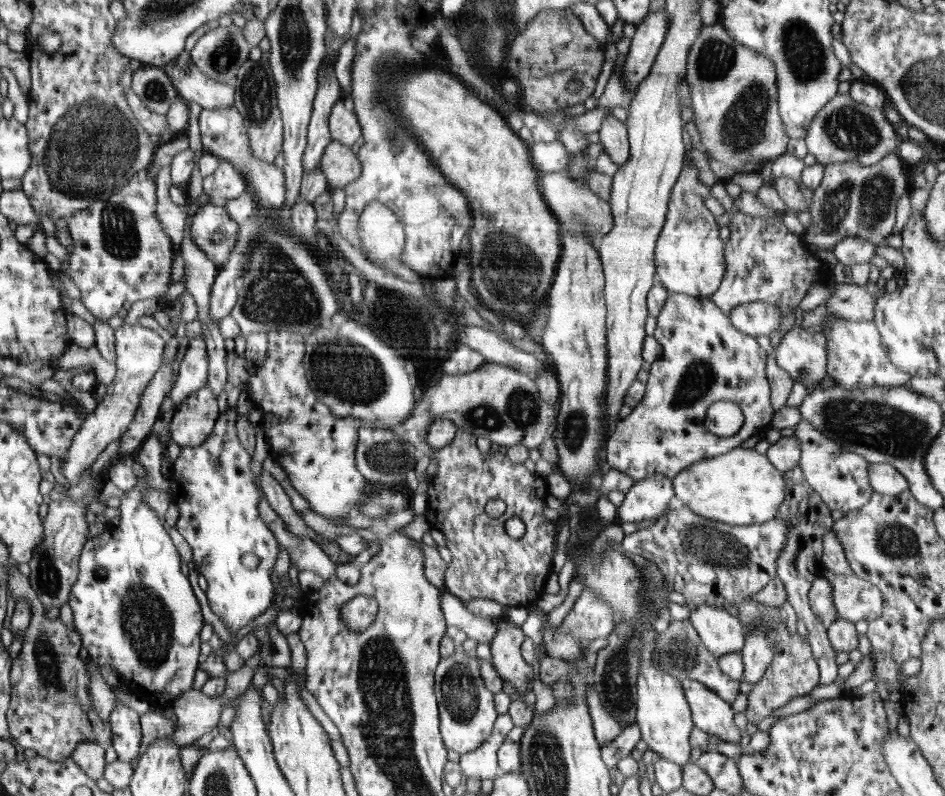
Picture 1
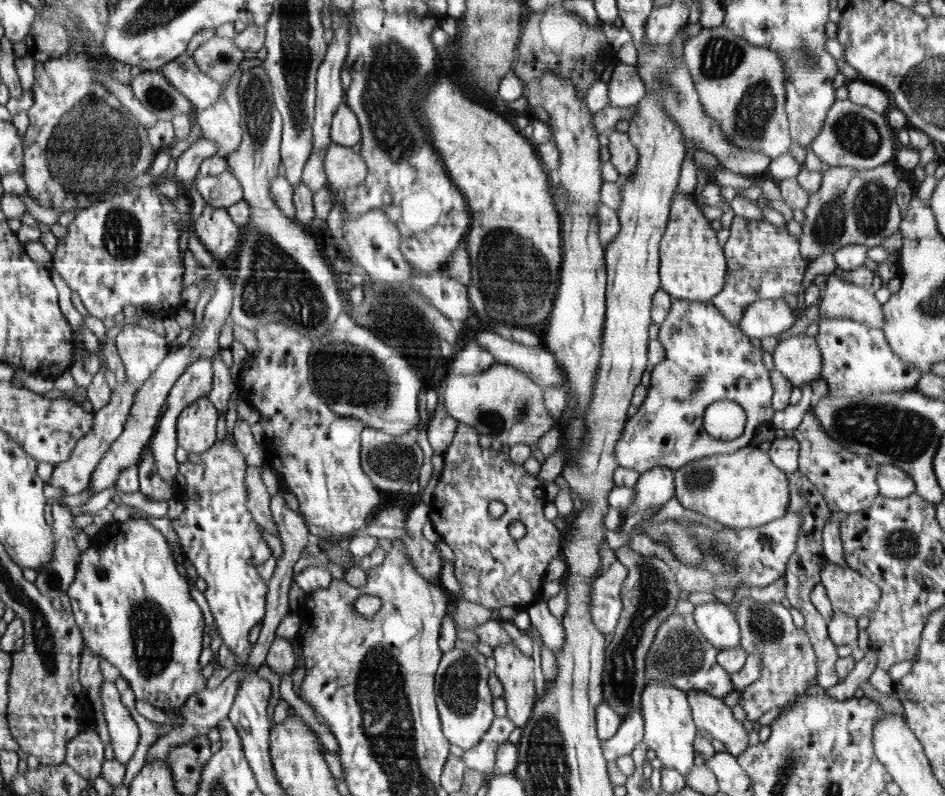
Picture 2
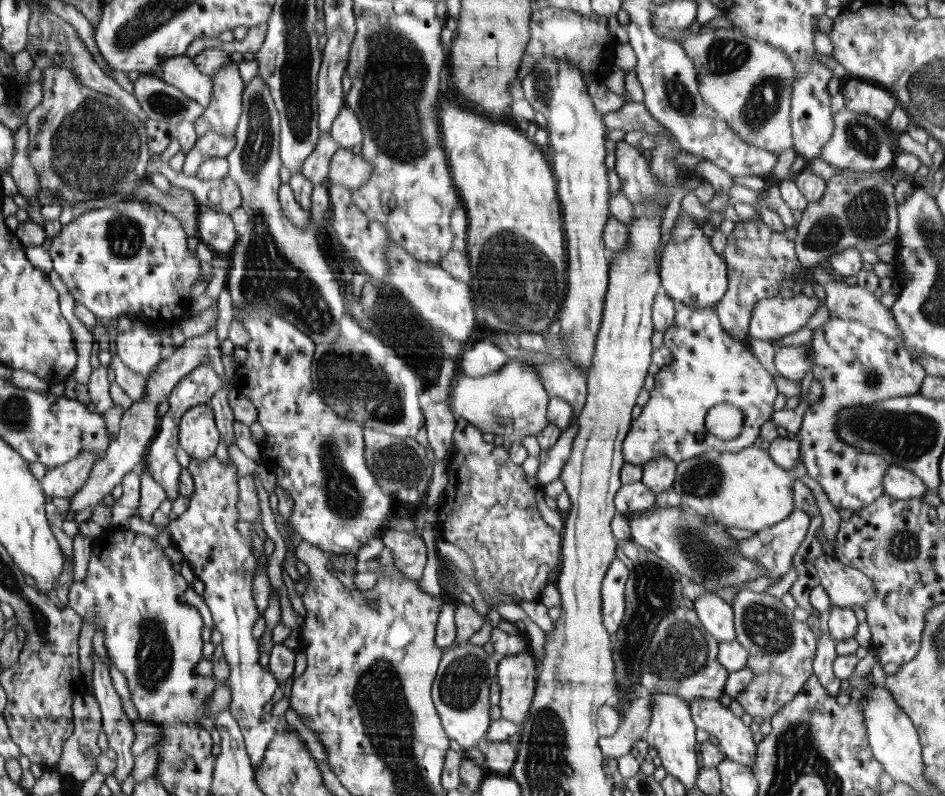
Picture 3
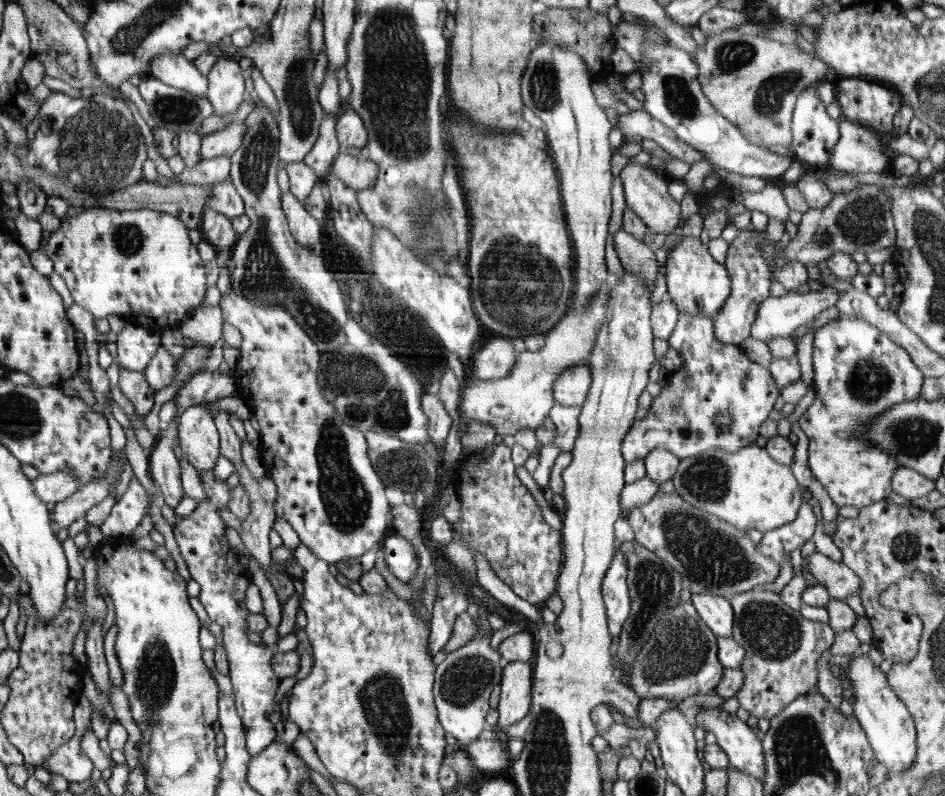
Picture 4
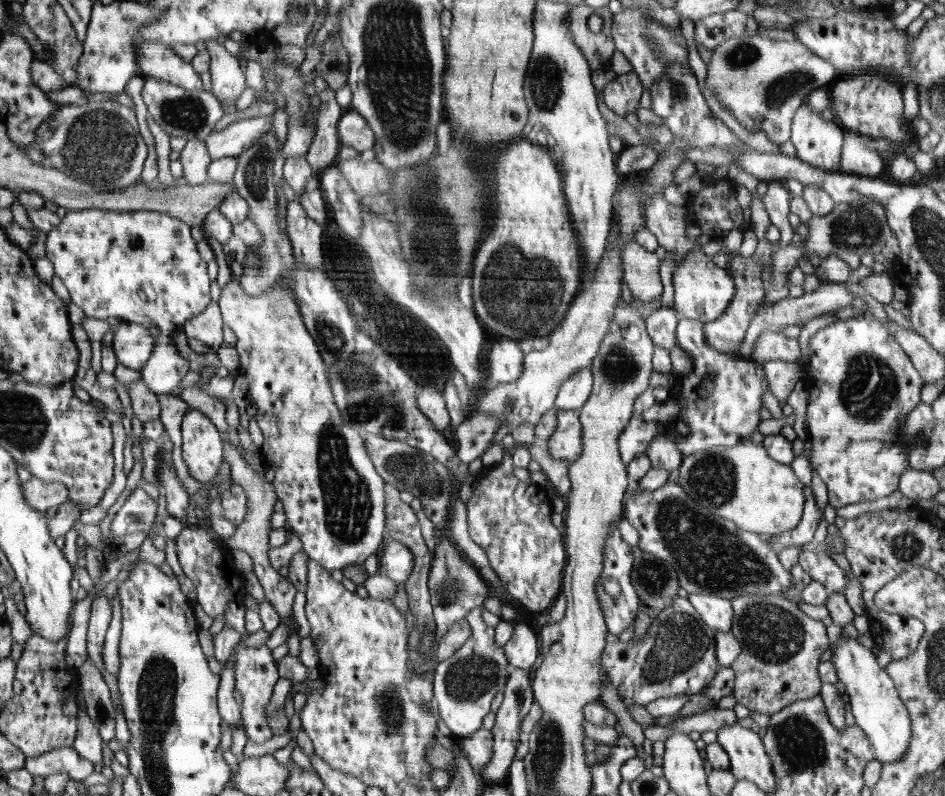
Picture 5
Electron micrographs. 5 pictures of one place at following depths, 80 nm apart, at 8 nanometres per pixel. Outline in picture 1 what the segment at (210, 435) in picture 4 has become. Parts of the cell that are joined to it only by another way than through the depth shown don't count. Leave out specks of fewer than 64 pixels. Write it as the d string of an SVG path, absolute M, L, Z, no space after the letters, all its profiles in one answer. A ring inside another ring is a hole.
M206 383L193 392L175 410L169 422L169 431L174 443L182 448L198 448L214 431L218 418L216 392Z

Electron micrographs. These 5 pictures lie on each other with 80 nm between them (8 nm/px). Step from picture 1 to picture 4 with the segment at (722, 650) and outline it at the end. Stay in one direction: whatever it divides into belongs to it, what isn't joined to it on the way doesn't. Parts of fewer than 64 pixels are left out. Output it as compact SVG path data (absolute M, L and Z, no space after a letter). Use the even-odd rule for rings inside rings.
M710 594L692 595L691 603L716 637L733 636L734 613L726 598Z

